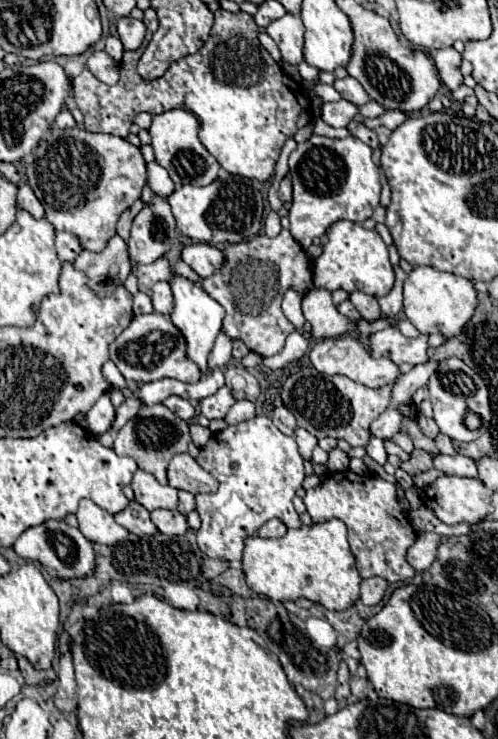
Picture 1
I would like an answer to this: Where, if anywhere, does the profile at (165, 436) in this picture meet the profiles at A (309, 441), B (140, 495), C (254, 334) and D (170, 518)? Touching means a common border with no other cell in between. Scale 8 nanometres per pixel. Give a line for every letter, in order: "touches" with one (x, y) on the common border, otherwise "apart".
A: apart
B: touches (152, 475)
C: apart
D: apart

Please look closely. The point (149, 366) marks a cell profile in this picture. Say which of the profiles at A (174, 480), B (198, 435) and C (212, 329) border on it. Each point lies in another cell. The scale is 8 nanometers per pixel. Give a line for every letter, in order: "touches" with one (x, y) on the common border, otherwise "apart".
A: apart
B: apart
C: touches (184, 346)

